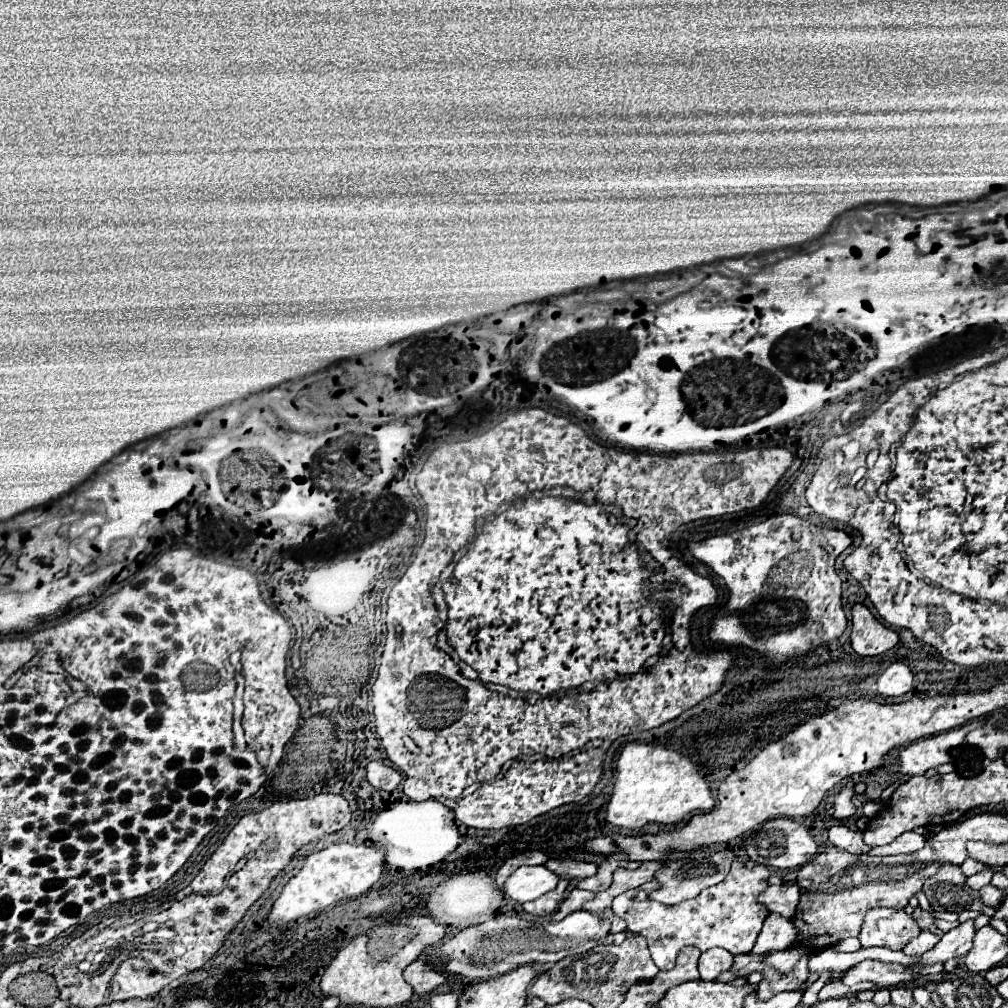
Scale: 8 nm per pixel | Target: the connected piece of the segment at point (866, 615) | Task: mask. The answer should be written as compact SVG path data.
M863 603L853 605L851 627L851 647L859 655L881 655L899 641L897 631L877 621Z

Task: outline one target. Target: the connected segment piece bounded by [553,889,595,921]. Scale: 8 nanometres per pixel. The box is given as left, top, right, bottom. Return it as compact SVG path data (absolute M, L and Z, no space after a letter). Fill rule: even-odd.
M573 889L569 893L569 897L559 905L559 909L553 913L553 921L561 921L563 917L567 917L569 913L577 911L583 907L585 901L591 901L595 897L593 891L585 891L585 889Z

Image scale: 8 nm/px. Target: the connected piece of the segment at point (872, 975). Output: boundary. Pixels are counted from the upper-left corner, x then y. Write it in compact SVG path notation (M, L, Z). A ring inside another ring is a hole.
M867 959L843 971L843 985L855 985L859 981L875 981L879 987L895 987L911 979L919 979L915 973L907 971L899 963L883 963L877 959Z

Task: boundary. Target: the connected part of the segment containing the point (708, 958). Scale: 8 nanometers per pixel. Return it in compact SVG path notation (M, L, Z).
M709 949L705 953L701 953L699 959L699 971L701 971L701 979L703 981L715 981L719 973L731 969L735 963L735 955L731 955L725 949Z

